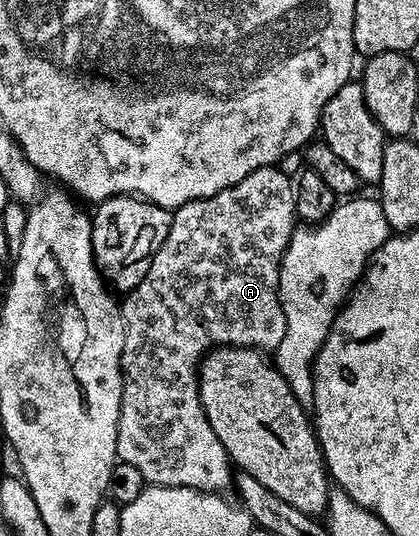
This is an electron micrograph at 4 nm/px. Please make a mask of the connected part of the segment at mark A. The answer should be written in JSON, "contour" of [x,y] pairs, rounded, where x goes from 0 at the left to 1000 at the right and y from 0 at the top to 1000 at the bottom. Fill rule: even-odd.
{"contour":[[[644,308],[604,319],[604,326],[585,326],[575,341],[556,341],[556,349],[537,349],[537,356],[518,356],[518,364],[499,364],[489,371],[453,375],[415,392],[403,438],[394,438],[394,453],[365,476],[365,491],[356,491],[356,506],[346,506],[346,521],[327,528],[322,539],[291,556],[294,608],[298,610],[298,647],[294,649],[294,743],[289,744],[289,774],[279,797],[277,854],[296,868],[327,871],[337,879],[351,905],[401,905],[403,909],[451,909],[477,912],[492,920],[530,922],[532,912],[551,912],[556,905],[556,869],[551,851],[527,834],[527,819],[499,797],[499,782],[484,765],[475,735],[475,675],[525,644],[573,644],[587,651],[654,655],[680,627],[680,580],[666,556],[666,500],[675,489],[680,468],[690,461],[690,446],[709,425],[704,401],[704,345],[673,323],[673,313]]]}

